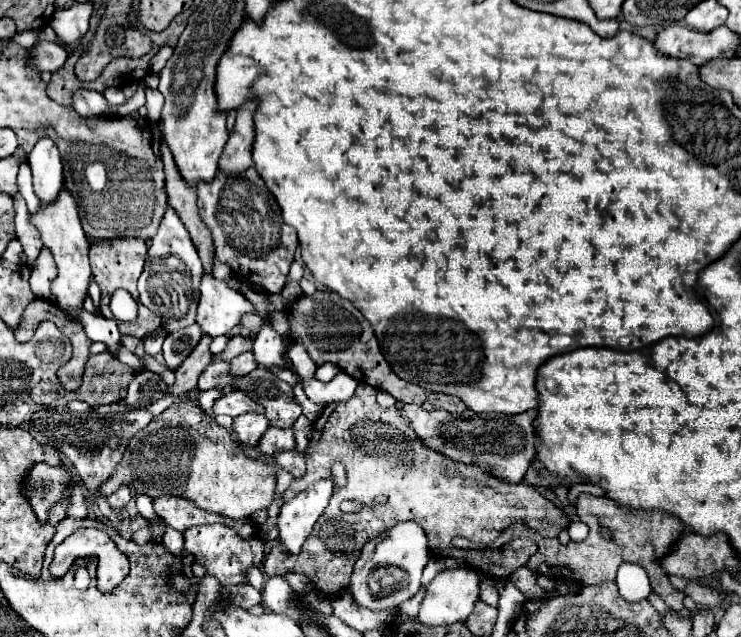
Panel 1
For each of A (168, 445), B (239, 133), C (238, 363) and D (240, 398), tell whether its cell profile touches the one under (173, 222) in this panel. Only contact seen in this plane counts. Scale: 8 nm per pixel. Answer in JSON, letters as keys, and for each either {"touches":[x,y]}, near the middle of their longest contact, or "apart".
{"A":"apart","B":"apart","C":"apart","D":"apart"}

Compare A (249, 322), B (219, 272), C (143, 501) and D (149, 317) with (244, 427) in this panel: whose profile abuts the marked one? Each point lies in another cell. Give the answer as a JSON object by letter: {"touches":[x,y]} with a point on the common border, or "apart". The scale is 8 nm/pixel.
{"A":"apart","B":"apart","C":"apart","D":"apart"}

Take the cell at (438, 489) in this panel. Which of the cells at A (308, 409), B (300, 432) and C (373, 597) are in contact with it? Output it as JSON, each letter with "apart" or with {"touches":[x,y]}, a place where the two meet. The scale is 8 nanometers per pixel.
{"A":{"touches":[319,414]},"B":{"touches":[310,439]},"C":{"touches":[382,534]}}

